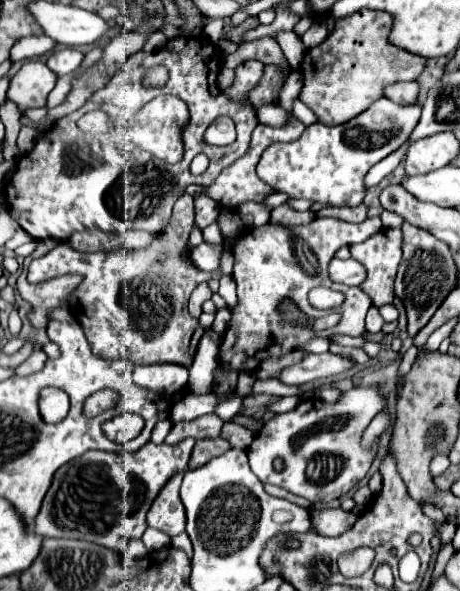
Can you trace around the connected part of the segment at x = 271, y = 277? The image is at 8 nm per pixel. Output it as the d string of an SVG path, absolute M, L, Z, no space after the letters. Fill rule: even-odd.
M315 217L307 225L285 227L279 223L265 223L261 227L253 227L249 233L237 237L231 253L235 257L233 279L237 283L239 305L231 309L231 321L219 345L219 367L215 375L221 371L239 371L253 373L255 367L269 355L285 355L299 345L307 343L313 337L327 337L331 333L359 337L365 331L365 315L371 307L371 299L361 289L331 283L327 279L327 265L333 259L335 251L341 245L361 243L375 235L381 229L381 219L365 219L363 223L343 223L331 217ZM315 287L329 287L345 295L345 301L335 309L343 315L341 323L333 329L315 331L315 329L299 329L299 325L291 325L287 319L281 319L279 305L283 299L291 299L301 313L311 319L327 315L331 311L321 311L309 305L307 293Z

